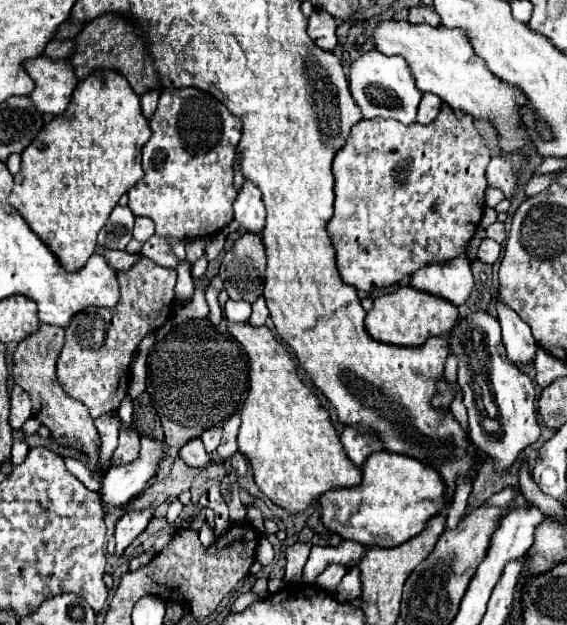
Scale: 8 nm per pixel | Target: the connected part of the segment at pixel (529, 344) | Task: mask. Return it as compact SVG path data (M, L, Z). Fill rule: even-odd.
M499 291L495 295L495 301L497 301L497 317L499 317L499 323L501 323L501 335L503 335L503 343L507 347L509 359L513 363L533 361L537 343L531 335L529 325L525 325L521 321L521 317L511 307L505 305Z

